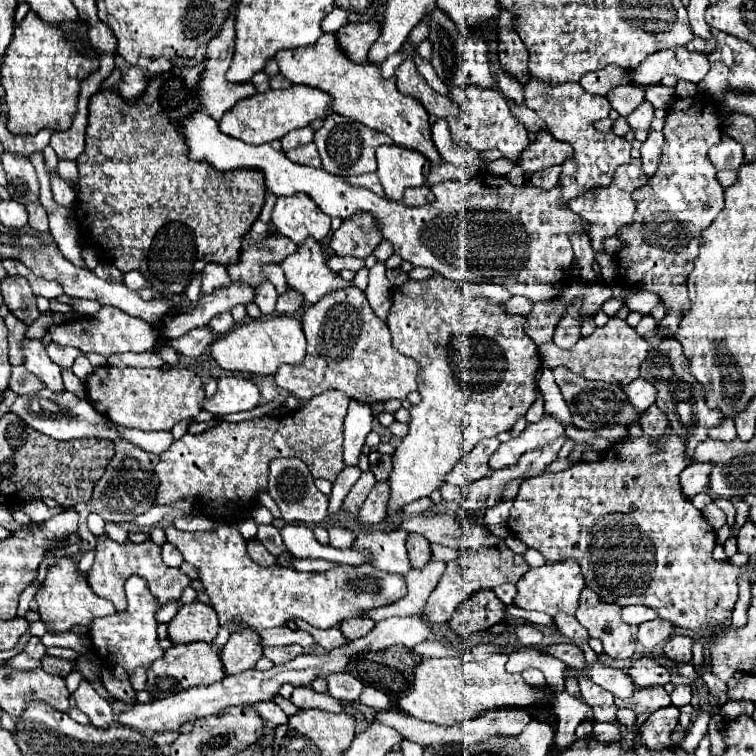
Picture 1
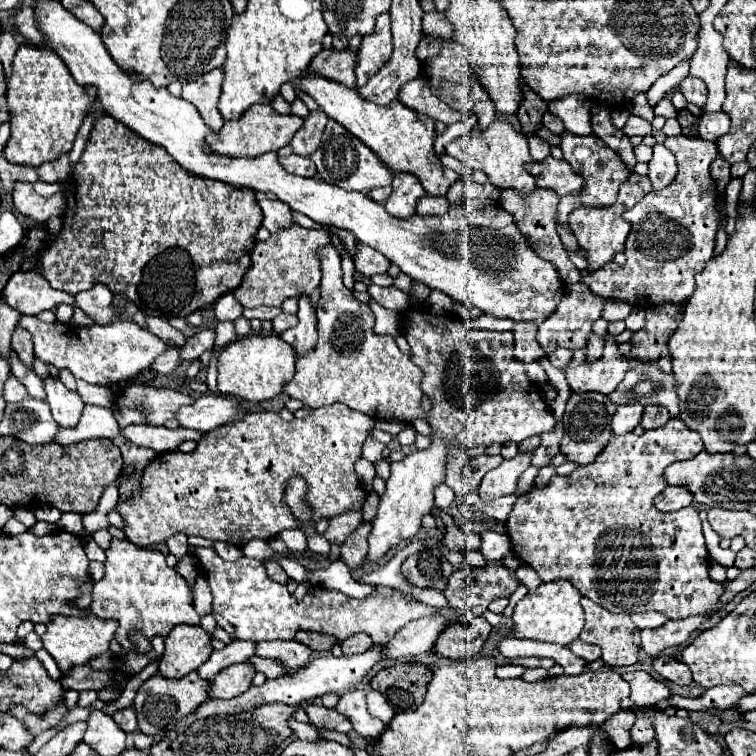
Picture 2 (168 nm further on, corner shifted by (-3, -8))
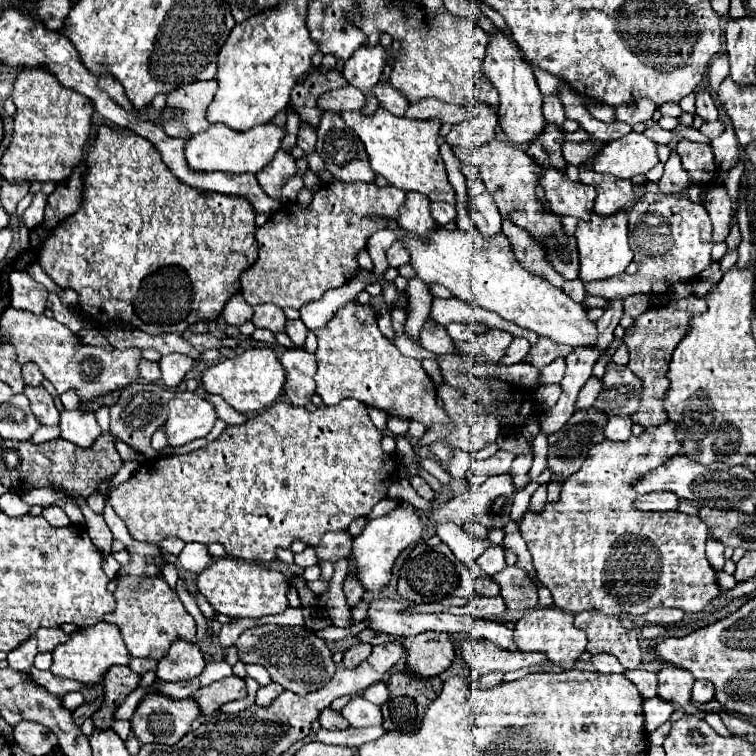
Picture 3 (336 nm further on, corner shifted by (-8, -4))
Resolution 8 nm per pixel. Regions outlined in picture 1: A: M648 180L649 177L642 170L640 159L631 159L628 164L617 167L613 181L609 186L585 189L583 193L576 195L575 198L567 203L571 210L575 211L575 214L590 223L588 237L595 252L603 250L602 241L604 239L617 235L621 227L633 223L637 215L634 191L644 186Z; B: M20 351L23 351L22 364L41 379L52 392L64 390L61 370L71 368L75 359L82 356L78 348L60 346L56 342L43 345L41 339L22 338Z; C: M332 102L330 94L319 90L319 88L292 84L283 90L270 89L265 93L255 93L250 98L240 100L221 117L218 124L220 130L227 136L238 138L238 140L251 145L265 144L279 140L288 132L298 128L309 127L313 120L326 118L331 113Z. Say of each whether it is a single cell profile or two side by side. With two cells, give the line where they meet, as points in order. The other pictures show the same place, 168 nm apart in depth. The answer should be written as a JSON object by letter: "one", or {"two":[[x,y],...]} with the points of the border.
{"A":"one","B":{"two":[[46,346],[45,350],[48,356],[62,368]]},"C":"one"}

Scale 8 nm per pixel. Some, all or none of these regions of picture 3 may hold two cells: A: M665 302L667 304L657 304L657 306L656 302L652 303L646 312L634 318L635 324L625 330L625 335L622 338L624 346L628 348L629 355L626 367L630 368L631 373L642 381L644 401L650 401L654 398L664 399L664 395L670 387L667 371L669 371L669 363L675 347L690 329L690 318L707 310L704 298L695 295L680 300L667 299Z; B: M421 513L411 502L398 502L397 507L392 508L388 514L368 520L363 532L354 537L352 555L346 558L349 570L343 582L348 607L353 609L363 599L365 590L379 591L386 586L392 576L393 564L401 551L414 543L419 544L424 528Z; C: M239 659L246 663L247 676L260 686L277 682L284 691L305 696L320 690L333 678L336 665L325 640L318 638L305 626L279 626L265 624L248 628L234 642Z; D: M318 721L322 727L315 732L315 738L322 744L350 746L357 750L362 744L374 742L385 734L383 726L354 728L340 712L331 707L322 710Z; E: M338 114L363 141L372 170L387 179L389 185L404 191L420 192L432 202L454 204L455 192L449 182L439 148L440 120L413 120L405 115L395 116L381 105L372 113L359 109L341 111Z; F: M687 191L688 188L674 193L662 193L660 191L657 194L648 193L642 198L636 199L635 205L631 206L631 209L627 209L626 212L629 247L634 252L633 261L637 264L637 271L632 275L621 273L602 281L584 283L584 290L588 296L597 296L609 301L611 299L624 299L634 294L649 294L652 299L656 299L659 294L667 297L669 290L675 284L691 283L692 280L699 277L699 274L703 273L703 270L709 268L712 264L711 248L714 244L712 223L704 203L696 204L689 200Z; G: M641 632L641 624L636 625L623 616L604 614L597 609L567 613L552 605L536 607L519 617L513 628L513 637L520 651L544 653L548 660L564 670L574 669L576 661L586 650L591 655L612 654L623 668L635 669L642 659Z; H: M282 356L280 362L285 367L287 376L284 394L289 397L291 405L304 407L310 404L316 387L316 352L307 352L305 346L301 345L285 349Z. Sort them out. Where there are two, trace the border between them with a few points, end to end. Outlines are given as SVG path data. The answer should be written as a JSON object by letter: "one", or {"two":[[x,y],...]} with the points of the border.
{"A":"one","B":{"two":[[351,556],[355,560],[355,571],[358,579],[365,589]]},"C":{"two":[[246,664],[260,664],[272,680]]},"D":{"two":[[350,725],[342,729],[326,729],[321,727]]},"E":"one","F":"one","G":{"two":[[574,613],[574,624],[585,634],[587,640],[586,649]]},"H":"one"}

